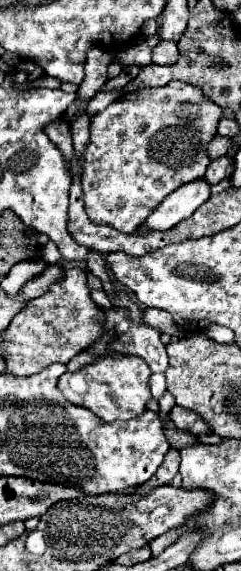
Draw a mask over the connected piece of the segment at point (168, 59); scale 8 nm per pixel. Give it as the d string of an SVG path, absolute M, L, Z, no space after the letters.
M160 42L152 50L152 64L160 66L170 66L176 64L178 60L178 48L174 42Z

